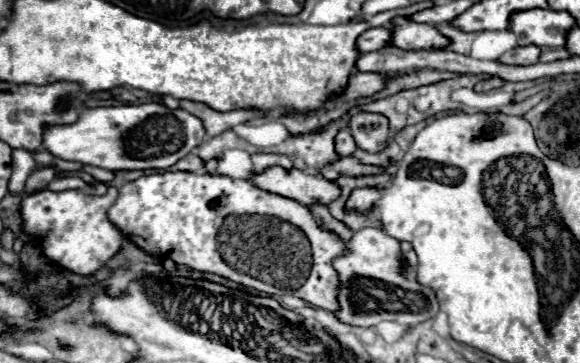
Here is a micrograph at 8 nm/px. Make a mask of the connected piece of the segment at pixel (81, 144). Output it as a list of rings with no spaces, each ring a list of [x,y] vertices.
[[[162,103],[92,107],[84,109],[76,123],[44,125],[42,147],[64,161],[102,167],[108,171],[122,169],[168,169],[204,139],[204,127],[198,117],[184,109],[168,109]]]

